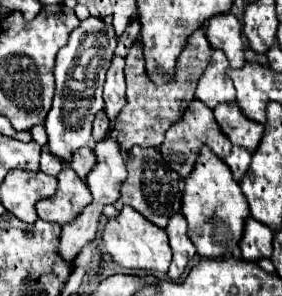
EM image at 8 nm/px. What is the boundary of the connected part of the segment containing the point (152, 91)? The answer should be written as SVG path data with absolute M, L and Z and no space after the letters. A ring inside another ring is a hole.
M201 27L191 35L189 45L183 49L181 57L177 59L175 77L167 85L157 87L149 81L149 77L145 73L141 43L133 45L133 49L127 55L127 65L125 65L127 105L117 115L117 121L115 121L115 131L117 131L115 139L117 139L117 143L123 151L129 151L133 145L159 147L163 143L163 137L165 137L165 131L169 129L169 125L177 123L187 109L185 103L195 99L197 81L201 79L201 73L205 71L205 65L209 65L209 57L211 57L211 47L209 47L209 41L205 39L205 29Z

